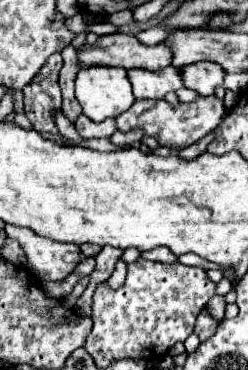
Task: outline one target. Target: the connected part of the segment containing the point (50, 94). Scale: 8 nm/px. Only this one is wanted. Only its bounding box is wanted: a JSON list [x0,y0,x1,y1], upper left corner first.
[22,54,62,134]

